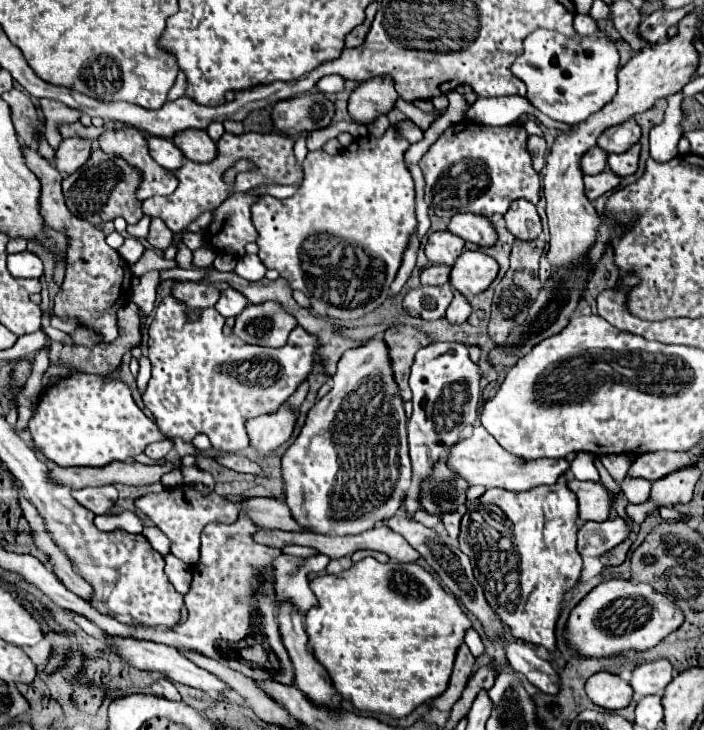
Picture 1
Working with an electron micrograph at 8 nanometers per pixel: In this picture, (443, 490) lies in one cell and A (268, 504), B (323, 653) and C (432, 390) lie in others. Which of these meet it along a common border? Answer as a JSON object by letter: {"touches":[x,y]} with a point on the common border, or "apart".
{"A":"apart","B":"apart","C":{"touches":[431,468]}}

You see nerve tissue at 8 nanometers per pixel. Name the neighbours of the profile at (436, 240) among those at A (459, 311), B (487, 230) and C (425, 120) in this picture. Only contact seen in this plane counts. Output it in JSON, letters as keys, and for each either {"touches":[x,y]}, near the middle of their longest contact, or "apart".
{"A":"apart","B":{"touches":[456,235]},"C":"apart"}

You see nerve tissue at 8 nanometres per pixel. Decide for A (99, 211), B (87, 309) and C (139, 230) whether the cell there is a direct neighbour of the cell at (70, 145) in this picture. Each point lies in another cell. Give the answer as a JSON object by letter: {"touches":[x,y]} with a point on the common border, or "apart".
{"A":{"touches":[83,164]},"B":{"touches":[58,171]},"C":"apart"}

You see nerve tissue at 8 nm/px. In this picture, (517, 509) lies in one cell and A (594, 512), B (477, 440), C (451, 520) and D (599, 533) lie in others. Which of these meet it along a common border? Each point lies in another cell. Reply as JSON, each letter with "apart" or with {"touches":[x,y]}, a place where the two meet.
{"A":{"touches":[575,496]},"B":{"touches":[528,489]},"C":{"touches":[460,527]},"D":{"touches":[576,544]}}

